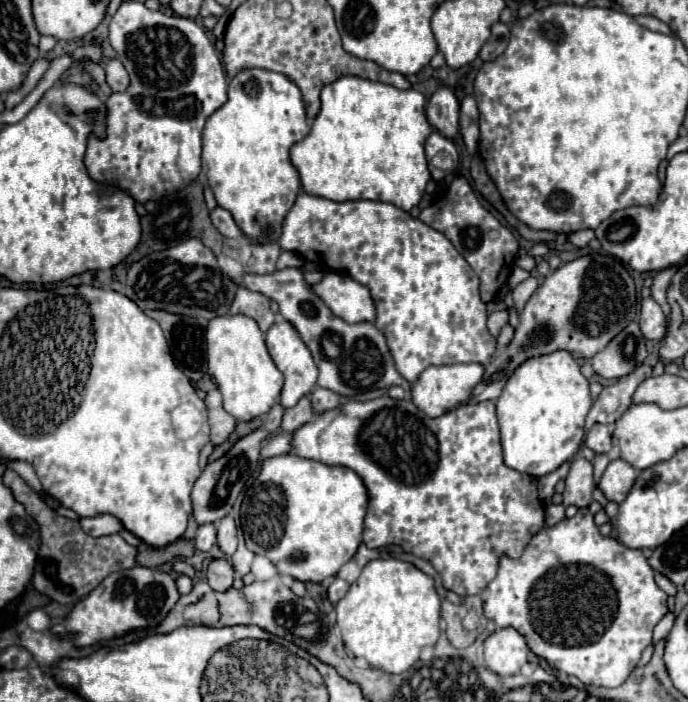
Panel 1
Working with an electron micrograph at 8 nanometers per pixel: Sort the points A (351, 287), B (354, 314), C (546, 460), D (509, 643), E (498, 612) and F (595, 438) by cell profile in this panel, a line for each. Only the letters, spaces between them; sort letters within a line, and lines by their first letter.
A B
C
D
E
F

